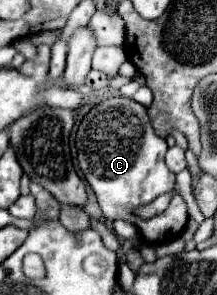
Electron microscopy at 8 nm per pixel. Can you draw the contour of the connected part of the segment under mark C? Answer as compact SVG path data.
M115 96L99 102L81 120L77 128L75 146L79 168L89 186L93 188L107 220L113 222L121 218L135 224L141 236L151 244L155 240L179 236L179 232L187 224L187 208L179 194L175 194L169 208L155 218L143 220L133 214L135 208L149 204L163 192L171 192L175 188L175 174L171 174L163 162L167 142L155 134L147 108L143 104L125 96Z

